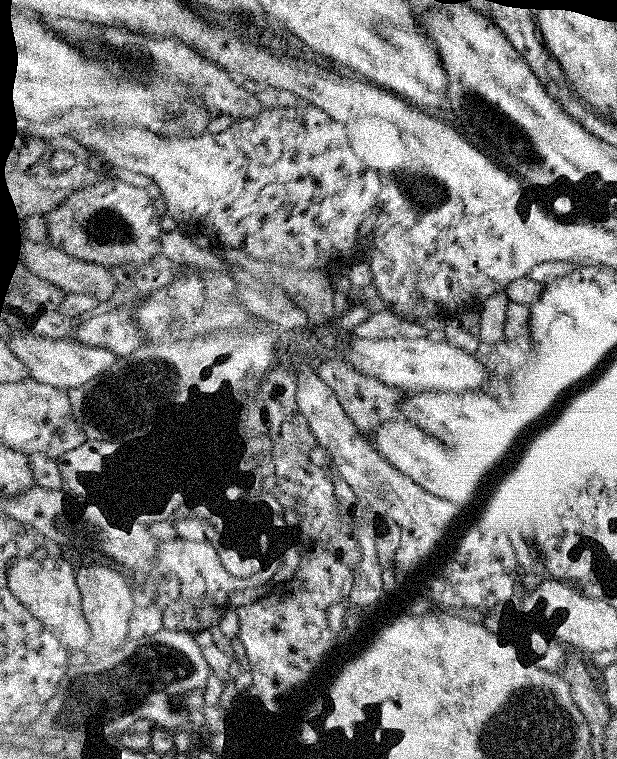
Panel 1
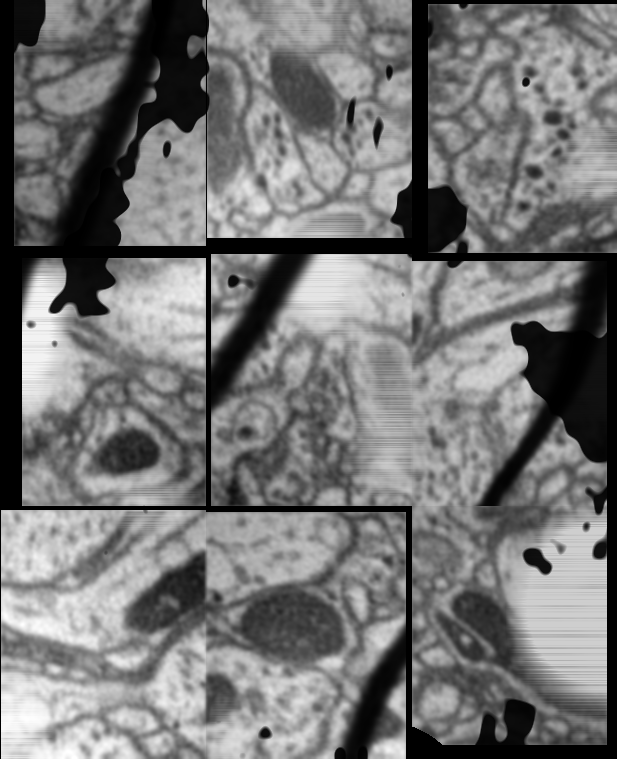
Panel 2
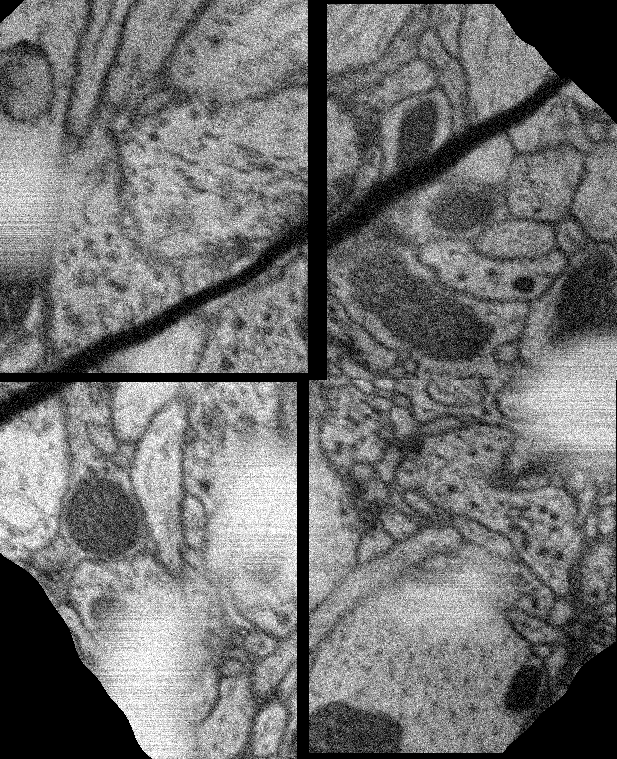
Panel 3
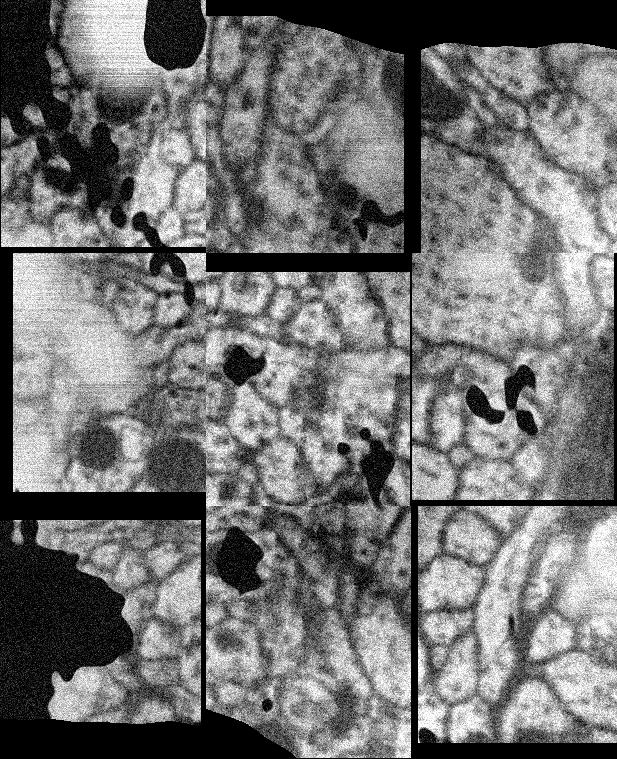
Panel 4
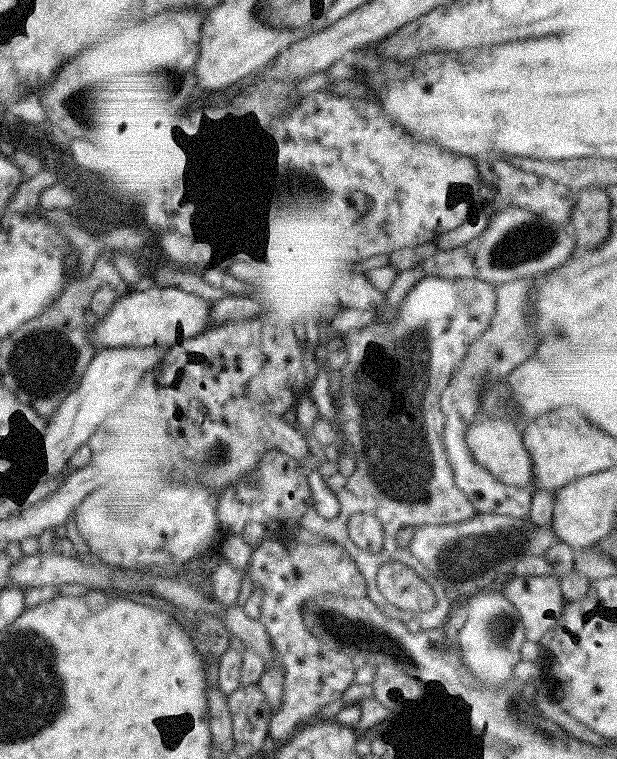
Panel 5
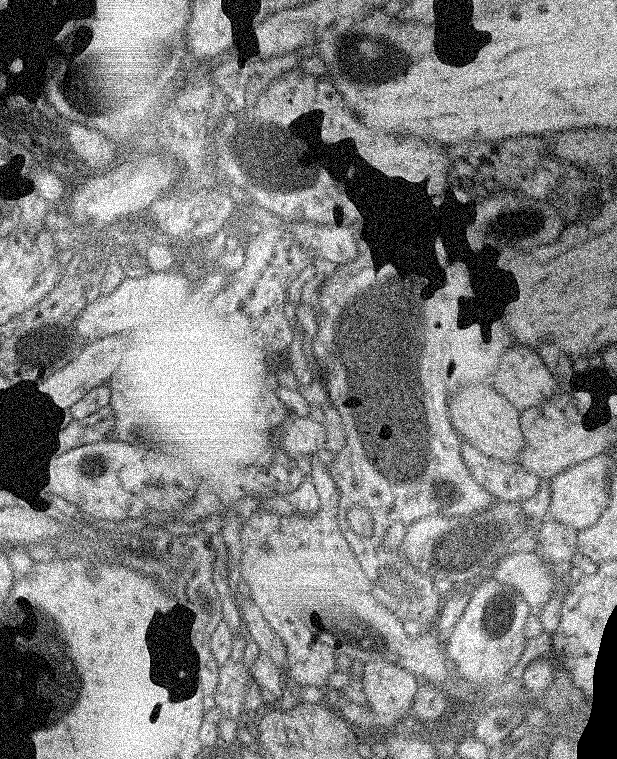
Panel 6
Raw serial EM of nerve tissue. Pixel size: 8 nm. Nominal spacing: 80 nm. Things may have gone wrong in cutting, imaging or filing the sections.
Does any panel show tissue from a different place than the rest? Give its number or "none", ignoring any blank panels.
4

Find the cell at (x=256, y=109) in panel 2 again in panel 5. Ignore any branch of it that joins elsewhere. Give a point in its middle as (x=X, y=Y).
(x=510, y=341)

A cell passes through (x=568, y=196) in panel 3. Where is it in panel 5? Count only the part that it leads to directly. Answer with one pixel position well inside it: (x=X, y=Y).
(x=565, y=446)

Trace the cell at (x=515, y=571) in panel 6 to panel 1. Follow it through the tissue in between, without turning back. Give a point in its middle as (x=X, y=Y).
(x=49, y=590)

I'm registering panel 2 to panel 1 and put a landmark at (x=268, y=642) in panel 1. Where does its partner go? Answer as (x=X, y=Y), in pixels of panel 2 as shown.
(x=593, y=82)

